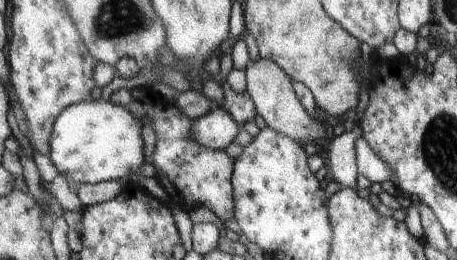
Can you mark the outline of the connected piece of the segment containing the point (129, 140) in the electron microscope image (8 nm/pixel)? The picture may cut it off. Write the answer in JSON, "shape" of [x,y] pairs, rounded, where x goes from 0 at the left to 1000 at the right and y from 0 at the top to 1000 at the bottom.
{"shape":[[[219,381],[217,388],[201,385],[197,396],[168,396],[140,419],[123,454],[114,492],[107,604],[129,665],[140,665],[162,704],[239,700],[293,669],[300,688],[289,688],[284,708],[309,712],[317,742],[324,735],[333,758],[341,758],[354,777],[370,765],[357,712],[350,712],[339,681],[311,673],[311,650],[315,650],[311,635],[319,635],[319,615],[309,465],[300,462],[280,419],[271,419],[254,396],[230,392]]]}

